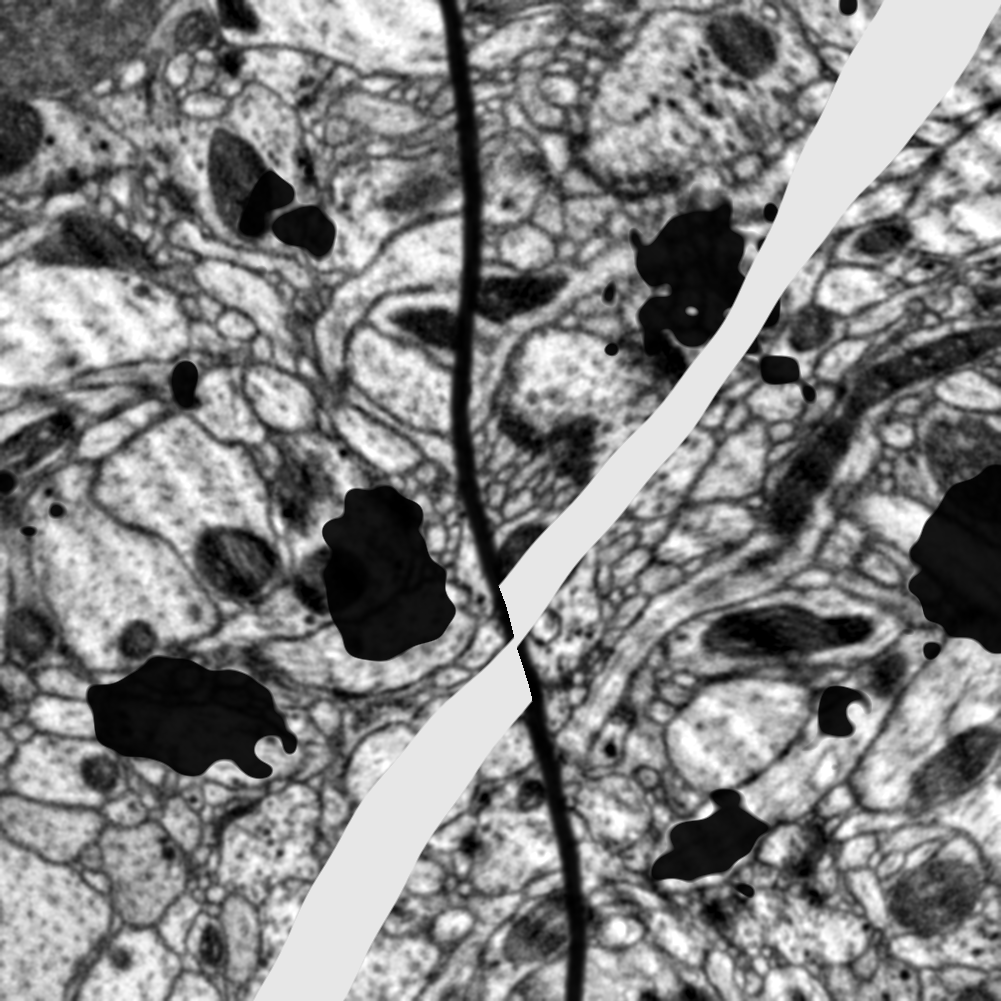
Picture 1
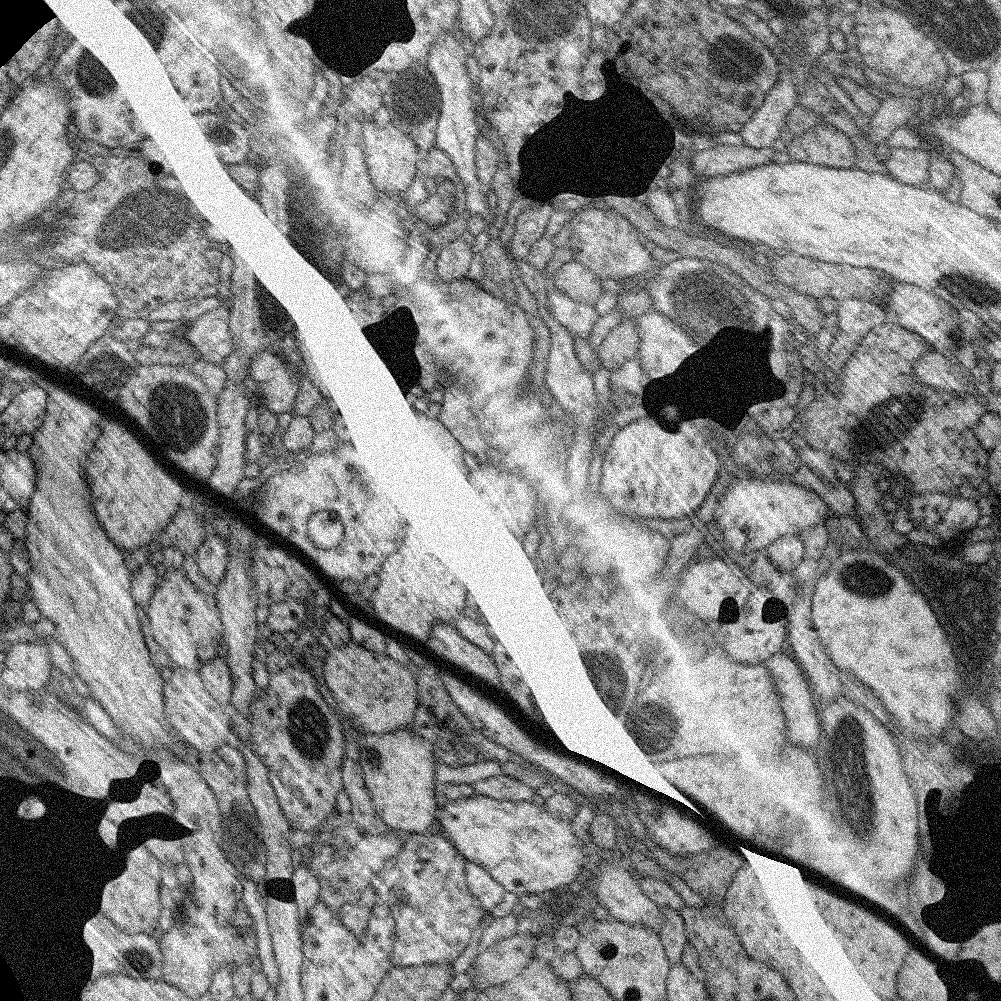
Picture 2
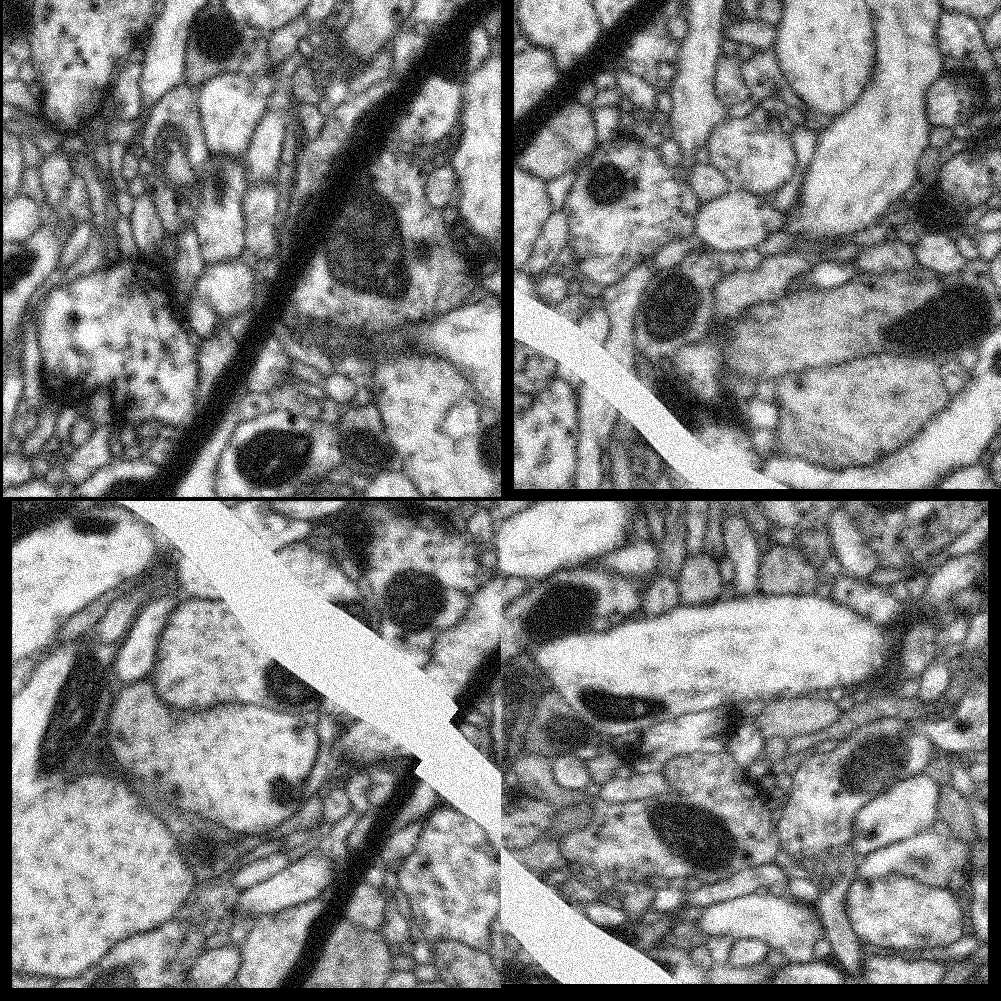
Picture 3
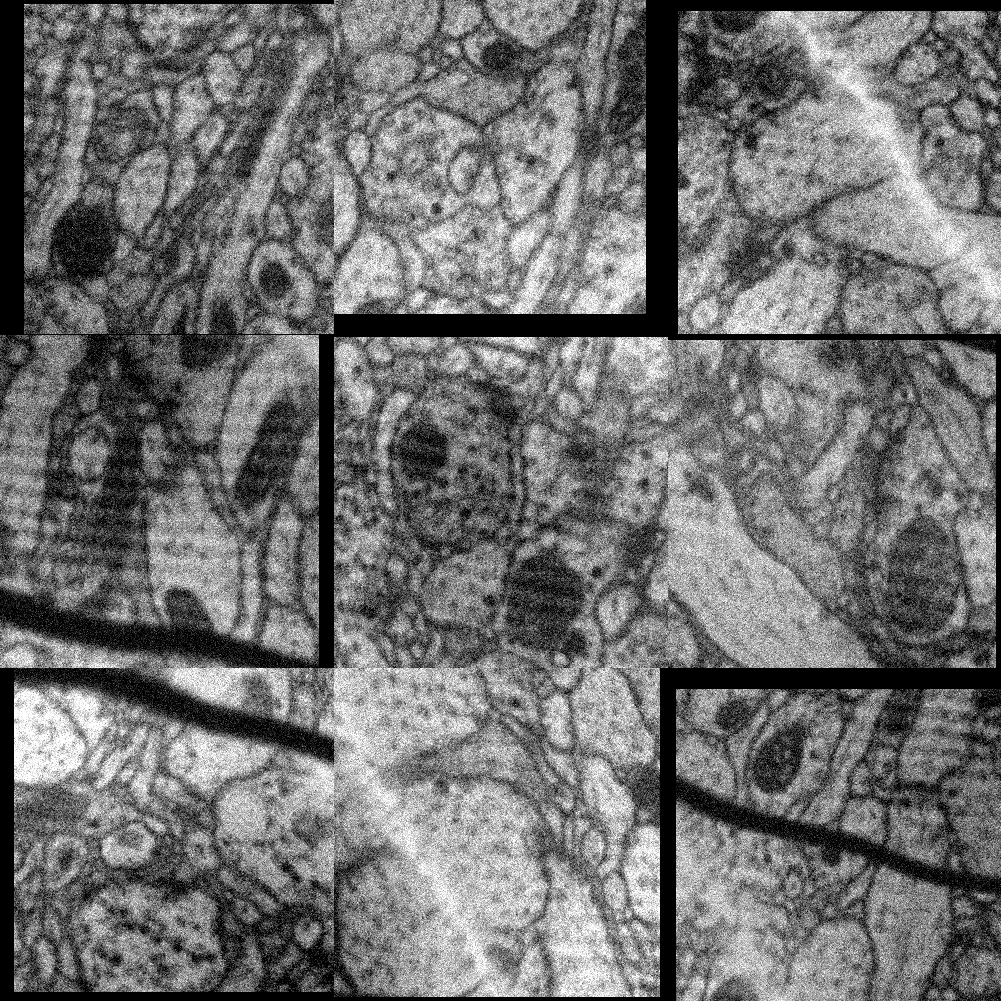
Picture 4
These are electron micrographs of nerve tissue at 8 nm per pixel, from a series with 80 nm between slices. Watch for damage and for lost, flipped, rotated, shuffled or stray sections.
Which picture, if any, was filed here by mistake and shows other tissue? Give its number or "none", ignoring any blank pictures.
none

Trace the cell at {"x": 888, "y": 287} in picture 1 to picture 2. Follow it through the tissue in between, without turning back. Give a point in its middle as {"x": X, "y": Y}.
{"x": 391, "y": 151}

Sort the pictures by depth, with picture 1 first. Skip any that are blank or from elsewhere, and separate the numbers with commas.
1, 3, 2, 4

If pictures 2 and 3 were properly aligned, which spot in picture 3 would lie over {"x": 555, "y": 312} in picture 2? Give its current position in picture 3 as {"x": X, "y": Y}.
{"x": 37, "y": 273}

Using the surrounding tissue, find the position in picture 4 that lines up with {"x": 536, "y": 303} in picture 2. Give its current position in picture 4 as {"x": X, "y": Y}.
{"x": 44, "y": 936}

